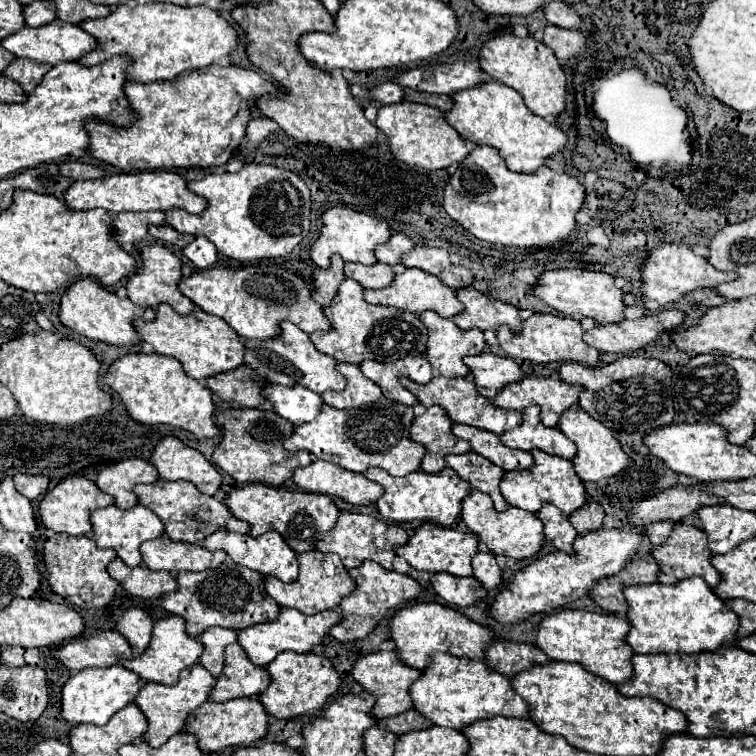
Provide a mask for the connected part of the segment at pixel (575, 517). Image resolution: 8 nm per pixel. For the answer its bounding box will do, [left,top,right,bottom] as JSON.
[570,501,604,533]

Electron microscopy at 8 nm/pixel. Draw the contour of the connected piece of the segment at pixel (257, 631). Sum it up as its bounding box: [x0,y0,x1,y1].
[238,609,342,667]

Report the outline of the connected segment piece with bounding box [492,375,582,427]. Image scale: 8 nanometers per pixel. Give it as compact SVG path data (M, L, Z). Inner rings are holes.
M524 377L500 391L492 403L504 409L514 409L514 411L524 411L530 405L540 405L542 407L542 421L548 427L556 427L562 413L570 409L572 405L578 403L582 393L580 385L568 385L558 379L550 377Z

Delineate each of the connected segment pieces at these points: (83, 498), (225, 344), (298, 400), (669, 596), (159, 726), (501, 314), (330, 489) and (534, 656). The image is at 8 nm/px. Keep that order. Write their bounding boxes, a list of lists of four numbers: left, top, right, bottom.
[[40,477,114,535],[134,303,246,381],[264,385,324,425],[624,577,740,655],[134,663,216,747],[454,287,524,331],[294,459,384,505],[486,641,552,677]]

